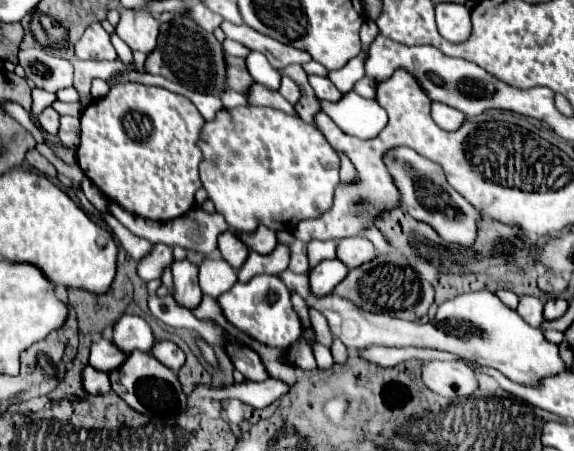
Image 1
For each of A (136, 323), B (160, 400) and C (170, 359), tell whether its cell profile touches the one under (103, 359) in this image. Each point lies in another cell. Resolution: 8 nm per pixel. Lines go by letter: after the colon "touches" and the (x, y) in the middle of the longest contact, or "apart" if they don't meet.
A: touches (117, 346)
B: touches (120, 365)
C: apart

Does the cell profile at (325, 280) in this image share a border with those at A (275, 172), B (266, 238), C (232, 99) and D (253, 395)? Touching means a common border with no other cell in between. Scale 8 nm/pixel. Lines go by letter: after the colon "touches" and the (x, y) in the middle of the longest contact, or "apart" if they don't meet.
A: apart
B: apart
C: apart
D: apart

